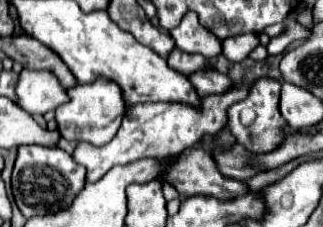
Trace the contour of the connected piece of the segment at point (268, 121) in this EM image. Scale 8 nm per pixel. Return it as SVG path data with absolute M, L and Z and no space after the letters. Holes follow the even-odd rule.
M268 77L258 79L252 85L250 95L246 97L246 101L240 101L240 103L236 103L236 105L232 105L228 109L228 129L230 129L230 133L234 133L236 143L246 145L246 149L250 149L256 155L270 153L276 147L280 147L282 141L284 141L284 137L286 137L282 133L282 127L286 127L286 121L284 121L284 117L278 111L278 101L280 101L280 83L274 81L274 79L268 79ZM244 109L254 109L254 113L256 113L256 119L250 125L244 125L242 119L240 119L240 115L242 115Z

